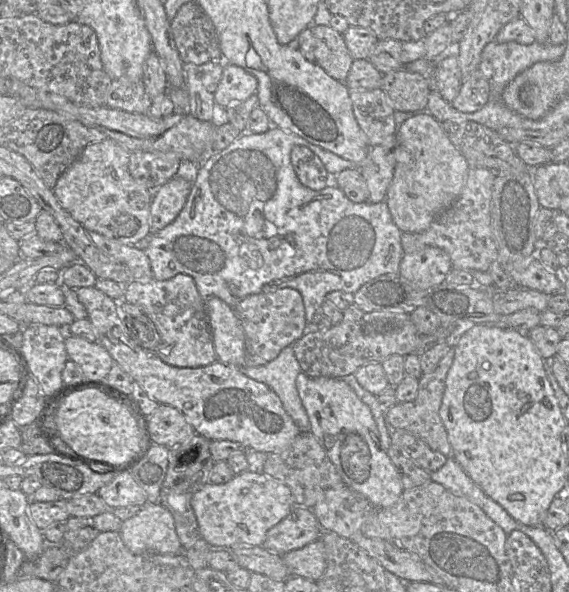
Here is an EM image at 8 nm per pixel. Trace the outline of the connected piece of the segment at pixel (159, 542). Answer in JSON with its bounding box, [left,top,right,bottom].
[119,503,182,554]

